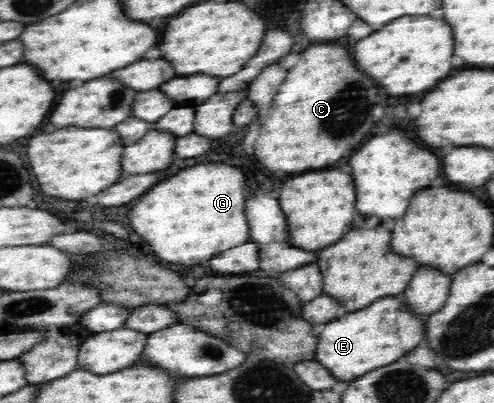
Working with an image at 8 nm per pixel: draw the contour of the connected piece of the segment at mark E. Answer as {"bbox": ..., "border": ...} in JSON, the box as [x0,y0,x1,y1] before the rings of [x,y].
{"bbox":[313,295,424,382],"border":[[[400,295],[392,299],[378,299],[370,307],[364,307],[348,313],[338,319],[328,322],[322,333],[318,334],[316,348],[313,351],[313,361],[319,363],[323,369],[327,369],[337,381],[351,382],[357,377],[372,371],[372,367],[384,367],[388,363],[394,363],[412,347],[416,347],[424,339],[424,321],[416,323],[404,307],[400,307]]]}

